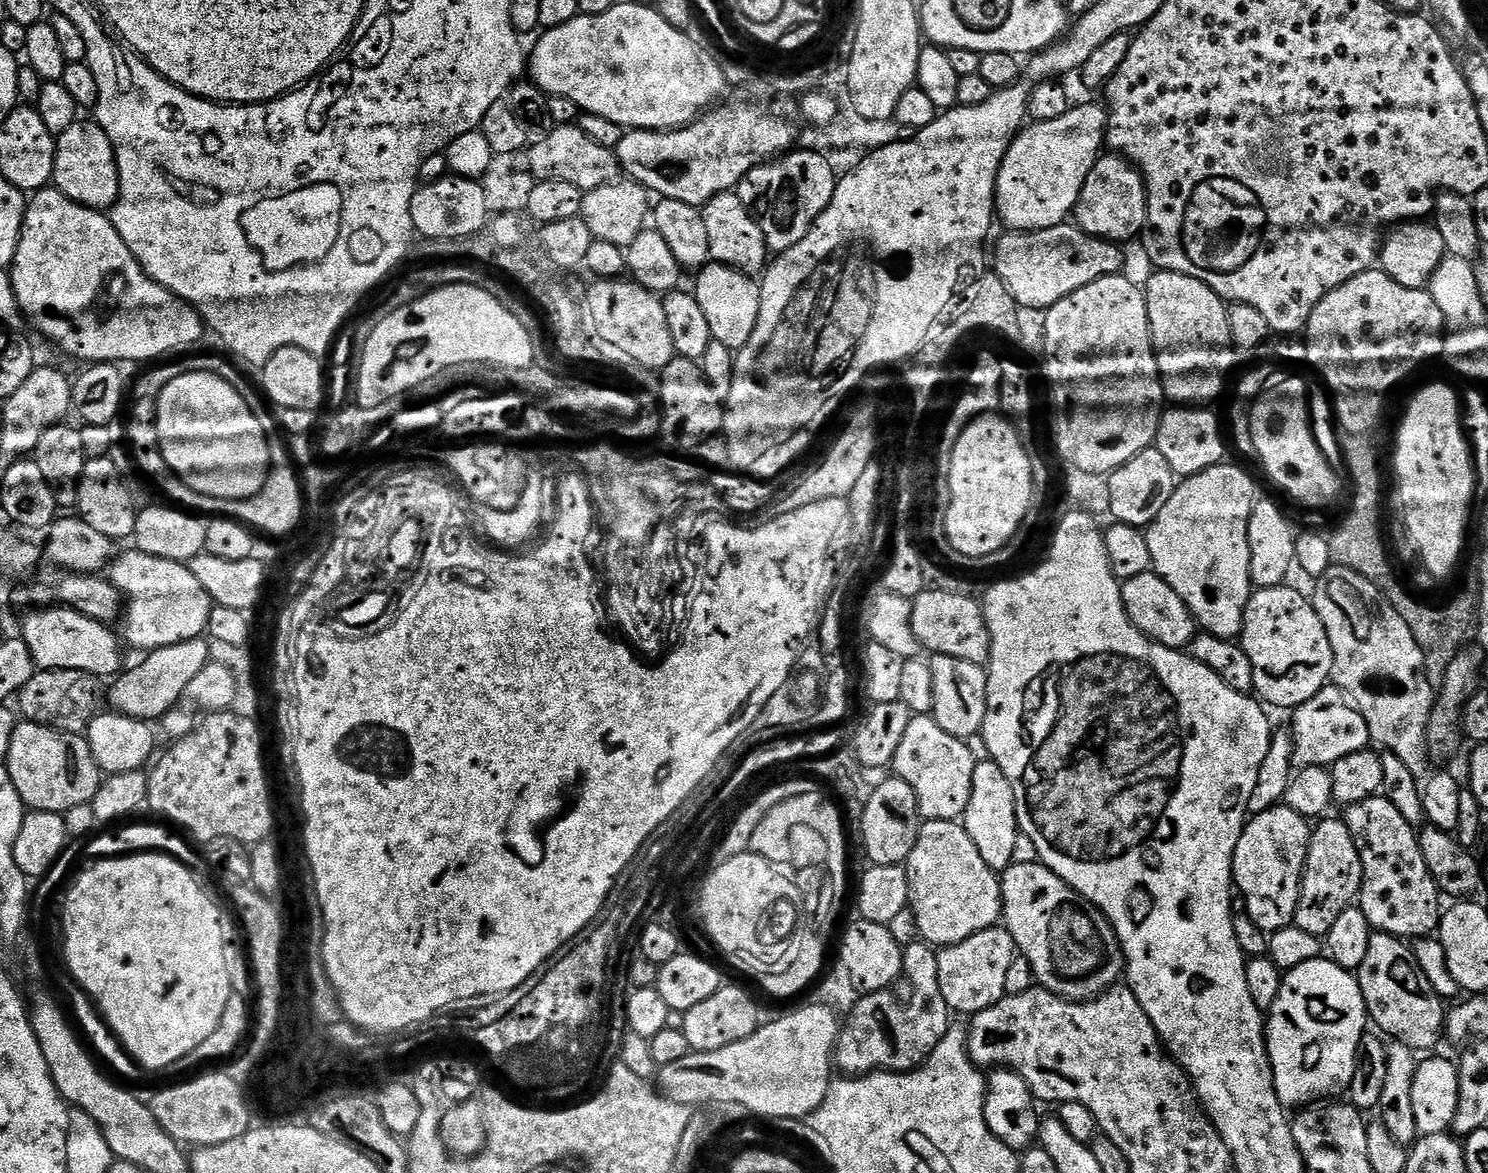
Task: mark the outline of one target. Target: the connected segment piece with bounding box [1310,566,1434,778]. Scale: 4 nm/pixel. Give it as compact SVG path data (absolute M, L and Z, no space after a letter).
M1328 568L1315 581L1316 593L1310 599L1318 618L1322 618L1322 626L1326 626L1326 634L1330 638L1330 650L1334 650L1334 666L1331 679L1348 695L1348 699L1356 705L1356 709L1366 718L1366 726L1372 735L1371 743L1381 744L1384 752L1394 754L1418 778L1429 775L1428 756L1428 724L1434 703L1434 690L1428 681L1428 671L1424 669L1424 655L1414 642L1414 634L1410 634L1410 626L1402 622L1398 610L1381 596L1369 580L1362 578L1349 568Z

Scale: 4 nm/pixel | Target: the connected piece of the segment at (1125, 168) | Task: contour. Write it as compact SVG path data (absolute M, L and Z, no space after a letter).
M1104 154L1096 161L1094 170L1086 177L1086 186L1082 186L1082 194L1074 209L1074 223L1086 234L1097 236L1103 240L1125 242L1141 235L1148 227L1148 191L1144 185L1144 175L1131 160L1120 154Z

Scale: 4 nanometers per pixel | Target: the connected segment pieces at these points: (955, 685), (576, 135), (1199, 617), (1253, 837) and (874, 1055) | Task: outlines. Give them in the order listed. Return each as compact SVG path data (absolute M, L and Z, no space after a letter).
M933 655L930 660L933 672L933 720L954 738L965 742L971 736L979 737L984 727L988 705L988 674L981 665L962 662L962 658Z
M556 126L552 129L552 133L549 131L541 135L537 139L541 140L537 144L535 141L526 152L528 165L537 180L574 182L574 186L578 186L585 193L617 179L621 166L613 149L598 146L598 142L594 142L594 138L590 138L578 126Z
M1215 464L1202 474L1185 476L1177 483L1170 502L1162 506L1158 518L1148 525L1146 535L1150 546L1152 568L1186 602L1190 614L1203 631L1223 640L1236 640L1244 625L1244 611L1254 591L1250 578L1250 514L1256 505L1256 484L1236 464Z
M1277 806L1262 814L1252 816L1244 825L1242 838L1238 838L1238 846L1232 859L1232 879L1237 893L1244 895L1243 911L1263 932L1274 933L1289 927L1295 921L1296 907L1300 897L1300 879L1304 873L1304 863L1308 853L1309 821L1299 816L1287 806Z
M917 942L904 948L903 975L908 976L908 984L912 987L912 997L908 1004L899 1004L891 995L891 991L870 992L859 997L852 1010L843 1021L840 1036L834 1049L834 1064L845 1077L864 1076L870 1072L910 1072L919 1068L927 1060L928 1055L942 1042L948 1033L950 1009L946 998L942 998L942 990L938 986L937 949L931 944Z

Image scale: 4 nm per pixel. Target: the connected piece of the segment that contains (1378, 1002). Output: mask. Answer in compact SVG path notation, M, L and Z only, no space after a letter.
M1373 931L1370 938L1370 946L1366 949L1366 959L1362 961L1362 966L1358 970L1358 979L1360 989L1362 990L1362 998L1366 1002L1369 1021L1373 1025L1377 1024L1381 1028L1379 1031L1385 1037L1392 1036L1388 1038L1391 1038L1395 1043L1405 1044L1413 1048L1417 1053L1424 1054L1432 1050L1427 1050L1427 1048L1434 1047L1439 1042L1440 1036L1442 1040L1442 1037L1445 1035L1445 1001L1434 990L1434 986L1430 986L1430 982L1426 978L1422 966L1418 966L1418 958L1415 951L1409 945L1407 948L1404 944L1407 943L1401 937L1391 936L1385 932Z

